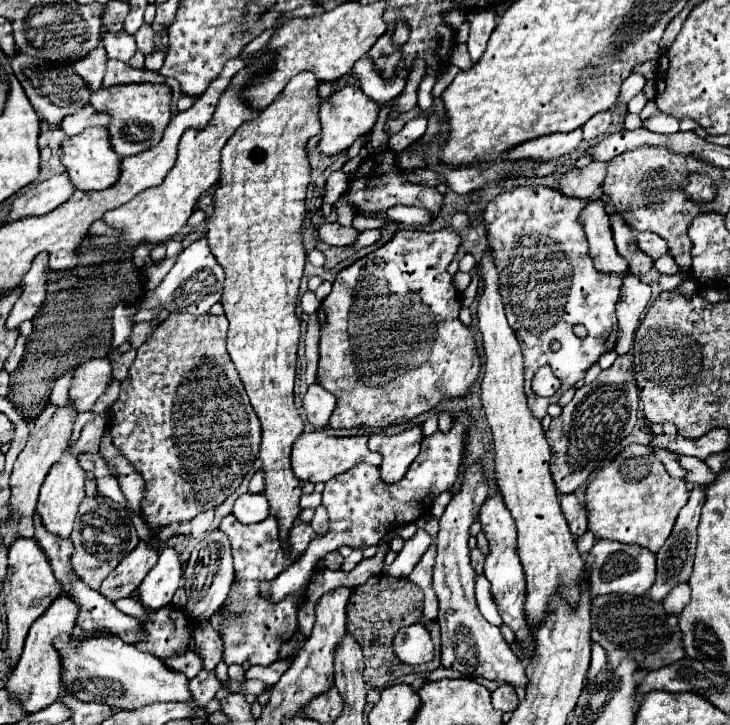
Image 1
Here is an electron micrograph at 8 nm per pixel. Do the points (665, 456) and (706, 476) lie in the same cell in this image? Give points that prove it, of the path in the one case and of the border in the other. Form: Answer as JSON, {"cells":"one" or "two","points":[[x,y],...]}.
{"cells":"two","points":[[674,453],[676,459],[678,459],[678,463],[682,465],[683,470],[686,470],[684,478]]}

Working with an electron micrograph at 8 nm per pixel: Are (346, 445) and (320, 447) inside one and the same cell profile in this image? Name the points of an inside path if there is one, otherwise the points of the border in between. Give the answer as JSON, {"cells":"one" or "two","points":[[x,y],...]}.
{"cells":"one","points":[[333,449]]}

